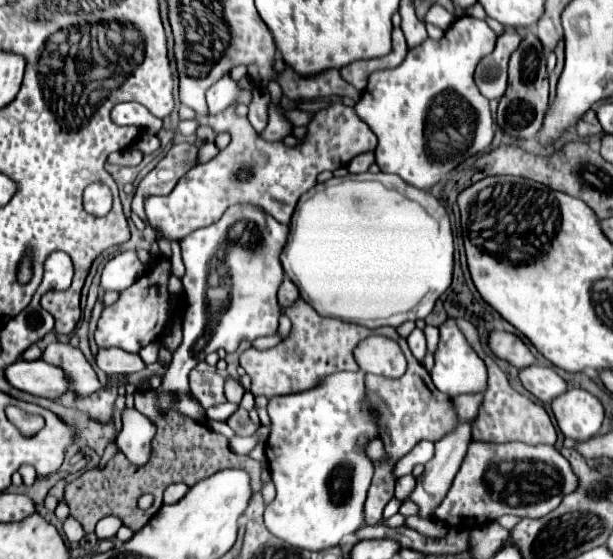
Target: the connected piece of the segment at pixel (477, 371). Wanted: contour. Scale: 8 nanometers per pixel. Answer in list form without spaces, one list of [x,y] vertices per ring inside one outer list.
[[[447,318],[439,326],[439,332],[441,332],[441,338],[439,338],[439,346],[437,346],[437,352],[435,352],[435,366],[431,370],[431,378],[437,386],[437,390],[441,390],[443,394],[447,394],[451,398],[467,393],[484,393],[487,389],[485,362],[481,362],[479,356],[473,352],[471,344],[461,334],[457,322],[453,318]]]

